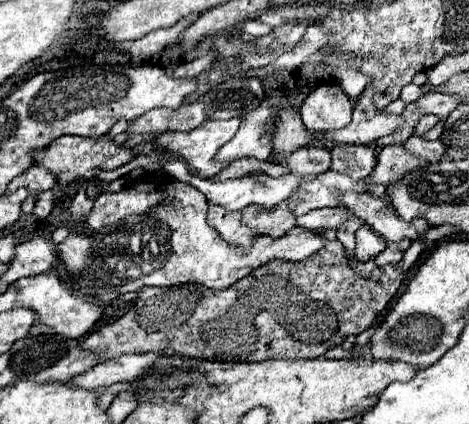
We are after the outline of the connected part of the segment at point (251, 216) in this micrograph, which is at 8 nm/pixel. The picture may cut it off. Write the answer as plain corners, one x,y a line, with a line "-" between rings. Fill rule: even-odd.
287,198
283,204
271,210
261,210
259,206
247,206
243,210
243,224
257,230
259,234
281,238
289,234
291,228
295,228
295,214
291,212
291,200
295,198

